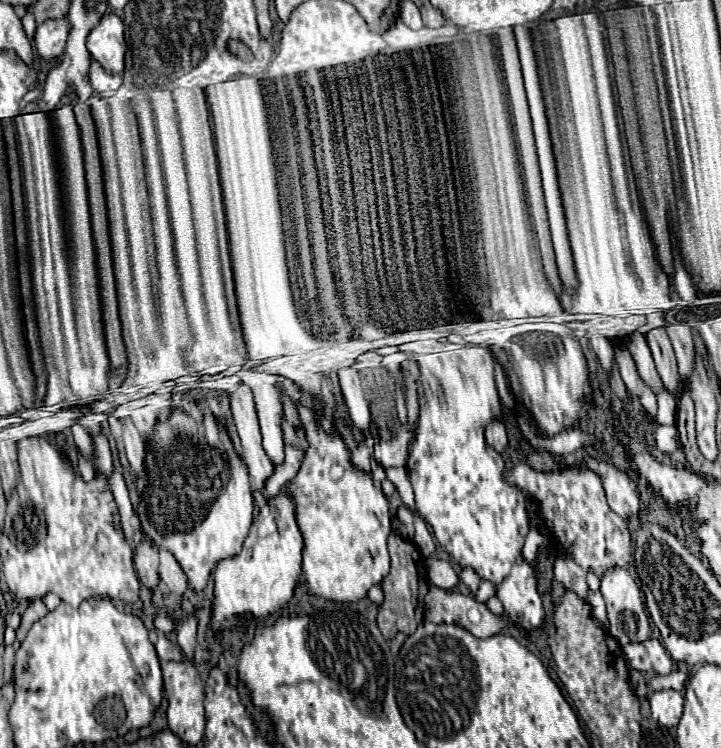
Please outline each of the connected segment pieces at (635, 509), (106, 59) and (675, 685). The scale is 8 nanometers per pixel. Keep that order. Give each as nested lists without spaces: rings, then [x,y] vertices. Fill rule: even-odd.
[[[585,457],[583,463],[575,463],[575,465],[585,465],[585,467],[593,469],[603,479],[607,503],[617,515],[627,519],[641,511],[639,491],[627,473],[619,471],[617,467],[601,461],[601,459],[593,459],[593,457]]]
[[[105,13],[87,37],[87,49],[107,73],[123,73],[125,27],[117,13]]]
[[[673,671],[671,675],[655,676],[649,683],[653,691],[663,689],[675,689],[675,691],[683,691],[687,683],[687,673],[685,671]]]

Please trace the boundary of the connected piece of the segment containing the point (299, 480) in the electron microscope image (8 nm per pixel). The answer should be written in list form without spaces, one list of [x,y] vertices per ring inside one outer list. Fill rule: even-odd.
[[[283,379],[281,385],[297,405],[309,441],[299,473],[287,485],[287,491],[295,503],[297,527],[303,535],[301,583],[309,595],[337,603],[355,603],[367,597],[367,591],[373,585],[379,585],[389,573],[389,501],[373,483],[369,473],[353,467],[345,441],[341,437],[329,437],[321,431],[315,411],[301,405],[297,385],[289,379]]]

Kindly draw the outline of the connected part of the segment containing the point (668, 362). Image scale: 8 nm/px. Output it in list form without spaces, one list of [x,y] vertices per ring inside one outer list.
[[[655,327],[655,329],[647,331],[647,341],[649,341],[649,347],[651,347],[651,353],[653,353],[657,371],[661,375],[665,387],[669,391],[679,389],[681,379],[677,375],[677,361],[675,361],[673,347],[671,347],[671,341],[667,337],[665,327]]]

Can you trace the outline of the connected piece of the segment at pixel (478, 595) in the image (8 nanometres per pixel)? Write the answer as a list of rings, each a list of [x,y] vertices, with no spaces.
[[[481,581],[479,589],[473,593],[473,597],[475,597],[477,601],[485,603],[485,601],[495,593],[495,589],[497,589],[497,587],[493,587],[493,583],[491,583],[491,581]]]

